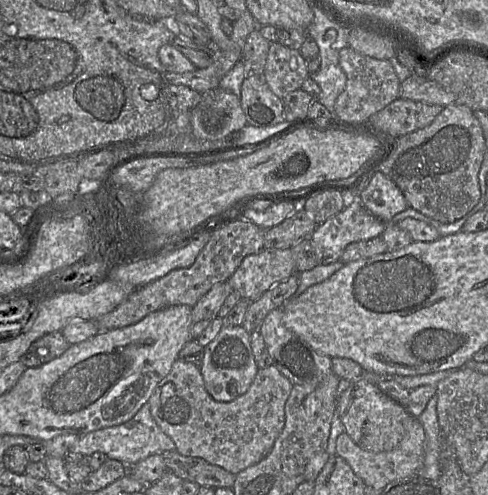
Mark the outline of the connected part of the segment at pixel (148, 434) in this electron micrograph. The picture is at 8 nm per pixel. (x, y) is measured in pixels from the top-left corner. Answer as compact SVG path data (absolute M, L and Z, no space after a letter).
M145 403L129 421L80 436L71 447L70 452L80 453L84 456L91 456L96 452L101 452L106 454L109 459L118 460L126 466L132 467L150 455L174 450L176 450L175 443L160 429L151 415L149 403Z

